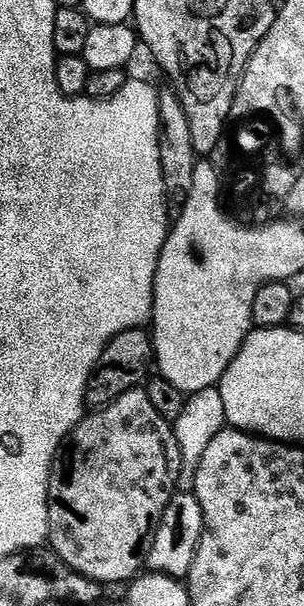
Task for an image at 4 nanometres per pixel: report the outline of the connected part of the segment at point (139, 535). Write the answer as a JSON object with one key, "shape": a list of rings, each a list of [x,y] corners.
{"shape":[[[144,388],[127,391],[115,403],[93,412],[82,417],[69,434],[50,480],[48,544],[67,567],[109,587],[132,581],[146,568],[145,556],[155,539],[157,524],[177,492],[181,456],[172,424],[155,411]]]}

